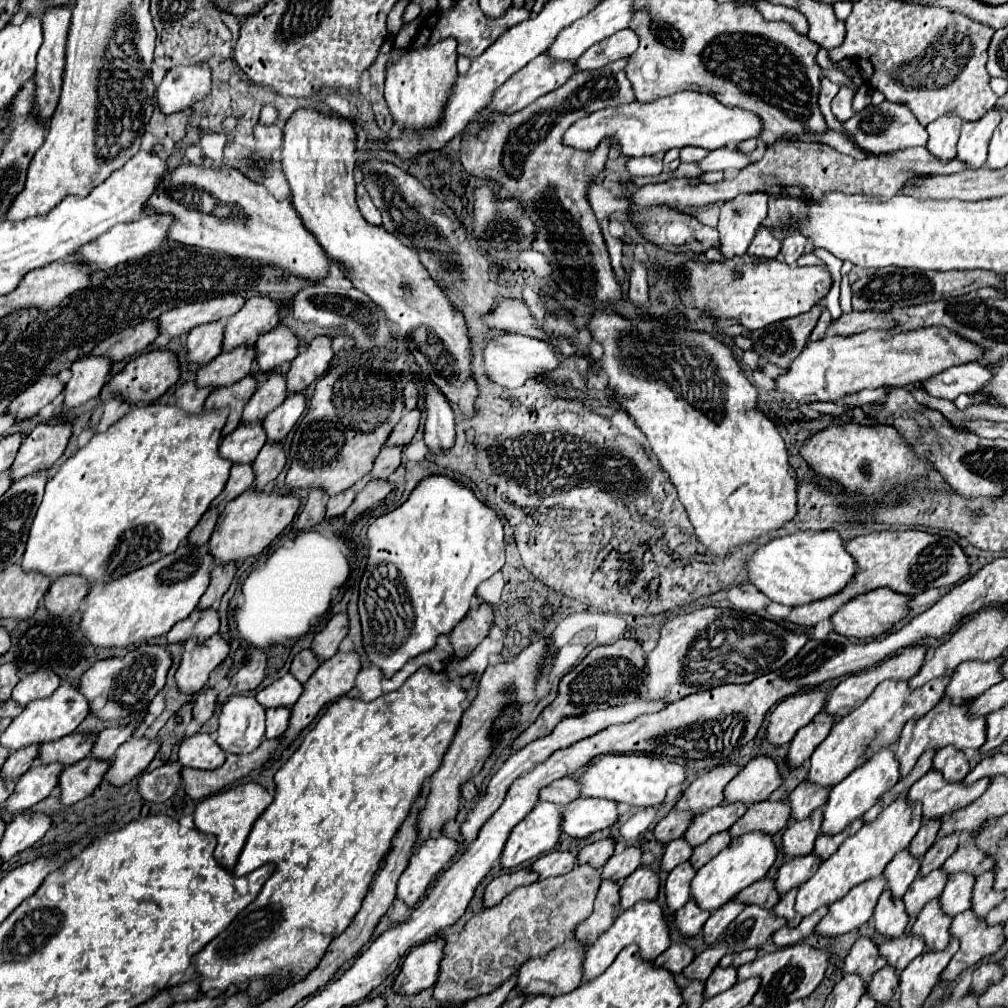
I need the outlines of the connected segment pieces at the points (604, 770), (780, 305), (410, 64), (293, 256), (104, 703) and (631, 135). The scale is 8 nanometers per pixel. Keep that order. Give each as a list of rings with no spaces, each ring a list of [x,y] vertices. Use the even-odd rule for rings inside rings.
[[[605,754],[591,762],[579,776],[581,796],[585,798],[607,798],[613,802],[623,802],[629,806],[657,806],[665,800],[665,794],[671,786],[677,786],[685,780],[685,768],[675,762],[663,762],[645,754]]]
[[[743,256],[743,276],[735,276],[731,272],[735,264],[713,262],[707,268],[689,262],[685,288],[679,292],[685,304],[691,304],[701,310],[709,310],[719,320],[739,318],[739,322],[749,328],[765,328],[773,322],[793,318],[809,312],[809,308],[817,306],[833,286],[833,278],[825,266],[789,266],[781,260],[759,260],[759,264],[751,264],[747,256]]]
[[[443,38],[441,42],[429,46],[429,48],[409,48],[405,54],[401,54],[385,72],[385,102],[395,116],[395,124],[399,128],[427,128],[433,126],[443,106],[451,94],[451,86],[457,78],[457,40],[455,38]]]
[[[203,158],[201,164],[181,164],[159,180],[153,196],[145,204],[145,210],[151,214],[173,216],[167,240],[273,264],[313,282],[323,282],[329,276],[331,260],[301,224],[295,208],[289,202],[277,202],[263,184],[247,180],[227,164],[215,168],[207,158]],[[201,192],[211,194],[219,204],[229,206],[231,212],[221,218],[201,212]]]
[[[143,644],[121,658],[105,658],[93,664],[81,678],[81,692],[87,694],[91,704],[91,712],[103,720],[129,722],[135,718],[143,718],[147,714],[147,706],[155,698],[155,694],[165,686],[167,672],[171,668],[171,652],[161,646]]]
[[[679,92],[667,98],[657,98],[655,102],[647,102],[647,104],[639,104],[639,102],[631,102],[631,104],[623,104],[623,106],[613,106],[613,108],[603,108],[595,114],[589,114],[581,120],[577,120],[575,124],[571,124],[567,128],[567,132],[563,134],[563,144],[575,150],[583,150],[583,152],[593,152],[603,140],[609,140],[609,144],[613,146],[613,142],[619,142],[619,152],[625,158],[635,158],[635,156],[653,156],[657,152],[667,152],[671,148],[685,148],[685,146],[699,146],[705,150],[717,150],[721,146],[731,146],[731,144],[739,144],[747,138],[757,138],[761,130],[759,118],[751,116],[751,112],[743,112],[743,108],[727,108],[723,104],[719,104],[711,94],[701,94],[701,92]]]

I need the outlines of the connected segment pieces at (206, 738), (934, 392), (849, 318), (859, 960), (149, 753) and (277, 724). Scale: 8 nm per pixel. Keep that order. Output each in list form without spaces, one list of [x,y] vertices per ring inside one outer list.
[[[195,734],[183,740],[179,748],[179,764],[195,770],[215,770],[223,764],[225,752],[209,734]]]
[[[963,364],[959,368],[949,368],[925,382],[921,382],[921,390],[925,390],[933,398],[955,400],[959,394],[975,394],[983,384],[991,380],[991,372],[987,372],[981,364]]]
[[[851,312],[843,314],[839,320],[833,322],[833,326],[827,330],[827,334],[839,334],[839,336],[849,336],[849,334],[859,334],[871,328],[895,328],[897,322],[889,312]]]
[[[861,936],[857,938],[857,942],[853,944],[851,952],[847,954],[845,958],[845,964],[843,964],[843,974],[861,974],[863,980],[869,980],[877,970],[881,970],[887,962],[883,962],[883,956],[879,954],[879,948],[877,944],[867,938],[867,936]]]
[[[133,736],[117,750],[113,768],[105,774],[105,780],[109,780],[113,786],[123,786],[131,782],[135,776],[143,774],[143,770],[151,764],[157,752],[159,752],[159,740]]]
[[[271,708],[265,712],[267,720],[267,730],[265,730],[265,738],[279,738],[285,730],[287,730],[287,724],[289,724],[289,708]]]

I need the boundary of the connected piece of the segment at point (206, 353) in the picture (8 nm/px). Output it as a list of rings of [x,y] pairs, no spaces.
[[[209,322],[209,324],[195,326],[187,338],[189,362],[207,364],[215,356],[219,356],[223,350],[223,334],[225,334],[223,322]]]

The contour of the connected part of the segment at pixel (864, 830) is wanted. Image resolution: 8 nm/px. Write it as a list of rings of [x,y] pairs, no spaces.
[[[899,796],[895,802],[883,808],[883,812],[873,822],[863,824],[857,834],[849,836],[833,856],[823,860],[817,872],[799,888],[795,910],[801,916],[809,916],[821,904],[833,904],[835,900],[841,900],[853,886],[861,884],[863,880],[883,874],[885,866],[893,860],[893,856],[909,846],[913,836],[919,832],[921,824],[923,824],[921,806],[911,804],[907,796]]]

